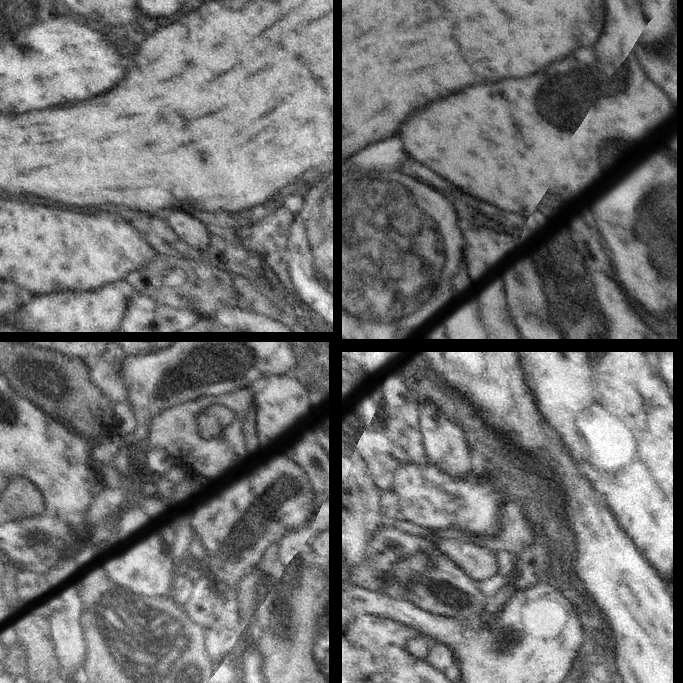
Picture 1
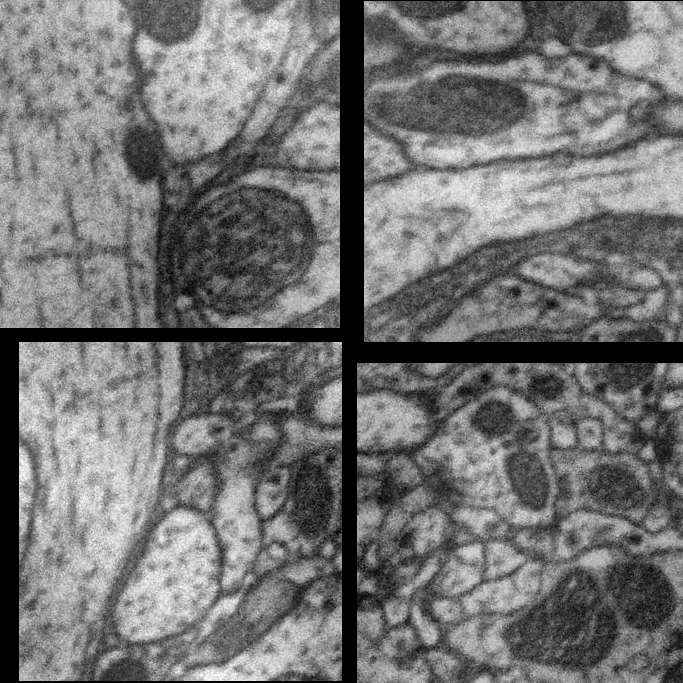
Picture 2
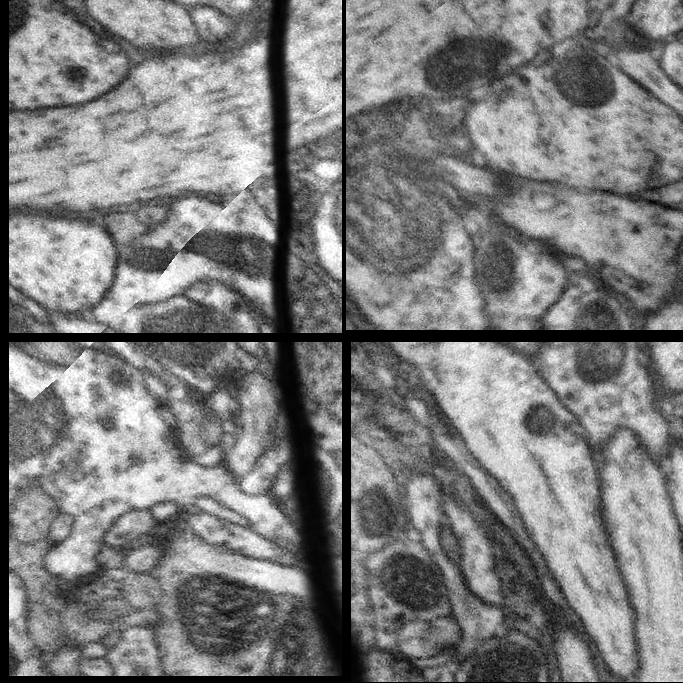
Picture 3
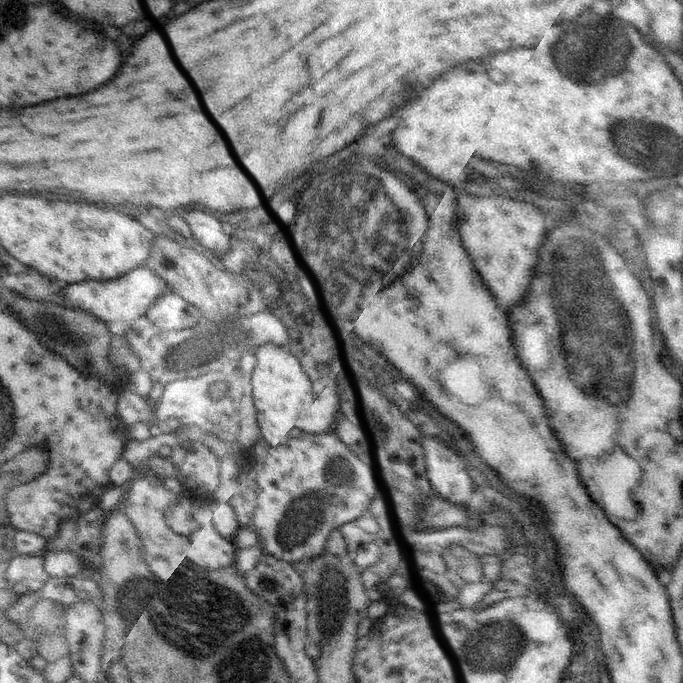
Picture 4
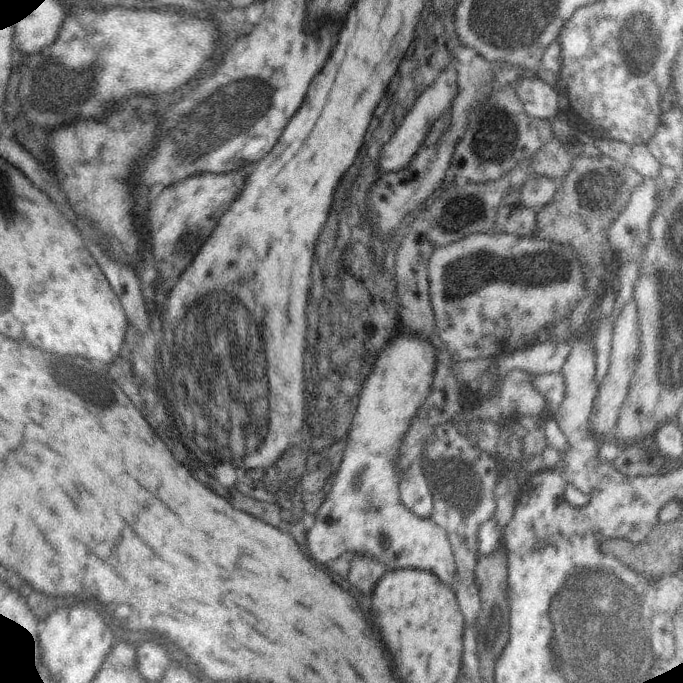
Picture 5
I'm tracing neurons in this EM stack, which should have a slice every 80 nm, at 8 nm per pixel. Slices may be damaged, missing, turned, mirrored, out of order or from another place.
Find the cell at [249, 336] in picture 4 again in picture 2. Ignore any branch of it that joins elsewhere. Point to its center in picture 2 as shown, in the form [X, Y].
[312, 514]

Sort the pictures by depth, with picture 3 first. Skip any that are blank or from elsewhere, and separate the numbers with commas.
3, 5, 2, 4, 1

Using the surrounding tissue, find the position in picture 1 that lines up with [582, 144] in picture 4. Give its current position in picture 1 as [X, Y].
[580, 166]

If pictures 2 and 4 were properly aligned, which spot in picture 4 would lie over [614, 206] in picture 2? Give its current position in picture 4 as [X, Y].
[547, 525]

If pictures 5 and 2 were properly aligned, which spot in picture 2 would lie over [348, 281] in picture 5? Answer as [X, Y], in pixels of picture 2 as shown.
[421, 322]

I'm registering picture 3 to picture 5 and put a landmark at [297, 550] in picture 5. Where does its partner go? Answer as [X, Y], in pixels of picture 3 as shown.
[215, 188]

